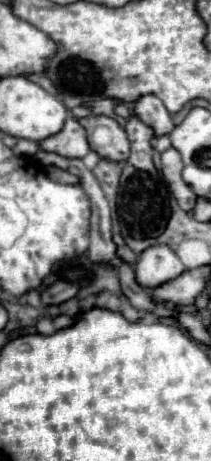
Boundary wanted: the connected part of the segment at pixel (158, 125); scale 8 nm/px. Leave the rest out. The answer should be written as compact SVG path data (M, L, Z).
M142 96L138 102L134 102L134 114L146 126L152 126L156 138L170 134L174 130L174 122L170 118L170 112L156 96Z

